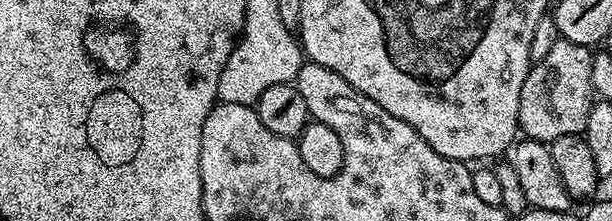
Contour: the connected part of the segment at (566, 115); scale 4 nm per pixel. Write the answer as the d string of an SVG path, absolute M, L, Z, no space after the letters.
M556 39L546 57L535 60L528 68L528 76L522 85L518 117L520 118L519 130L527 138L537 139L546 144L551 144L558 137L567 135L583 135L586 121L590 121L590 109L594 102L592 90L592 57L593 52L587 47L578 45L569 39Z

